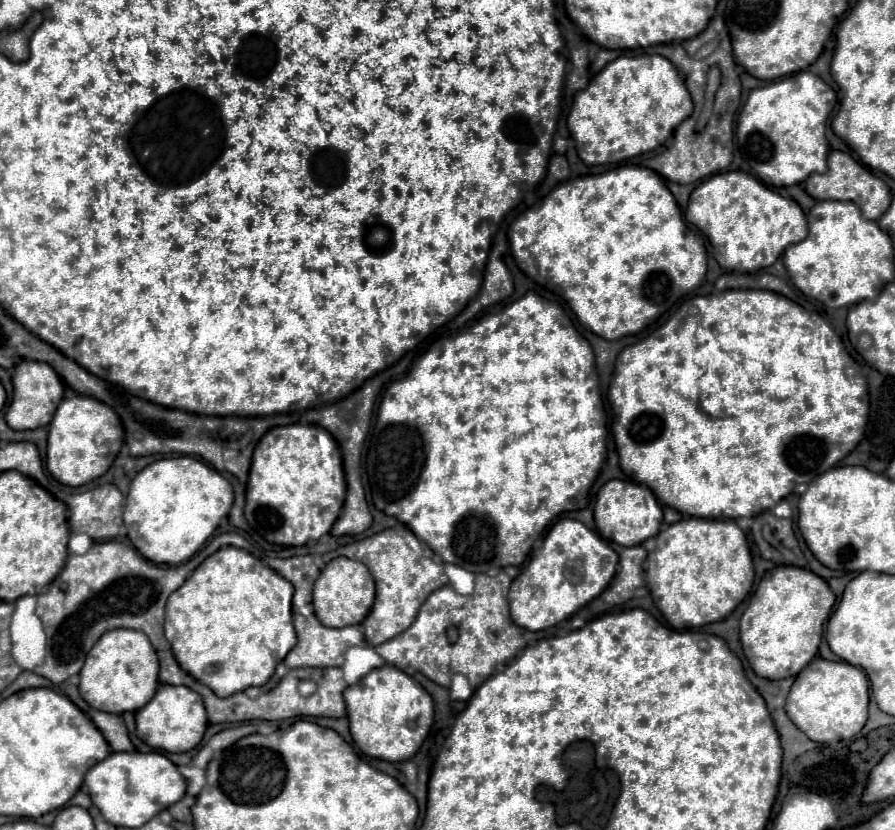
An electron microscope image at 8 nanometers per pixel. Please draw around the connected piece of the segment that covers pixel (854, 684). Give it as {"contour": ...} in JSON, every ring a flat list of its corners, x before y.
{"contour":[[815,657,791,685,785,711,809,739,829,743,857,735,867,721,867,705,869,681,861,667,851,667,845,661,827,661]]}

